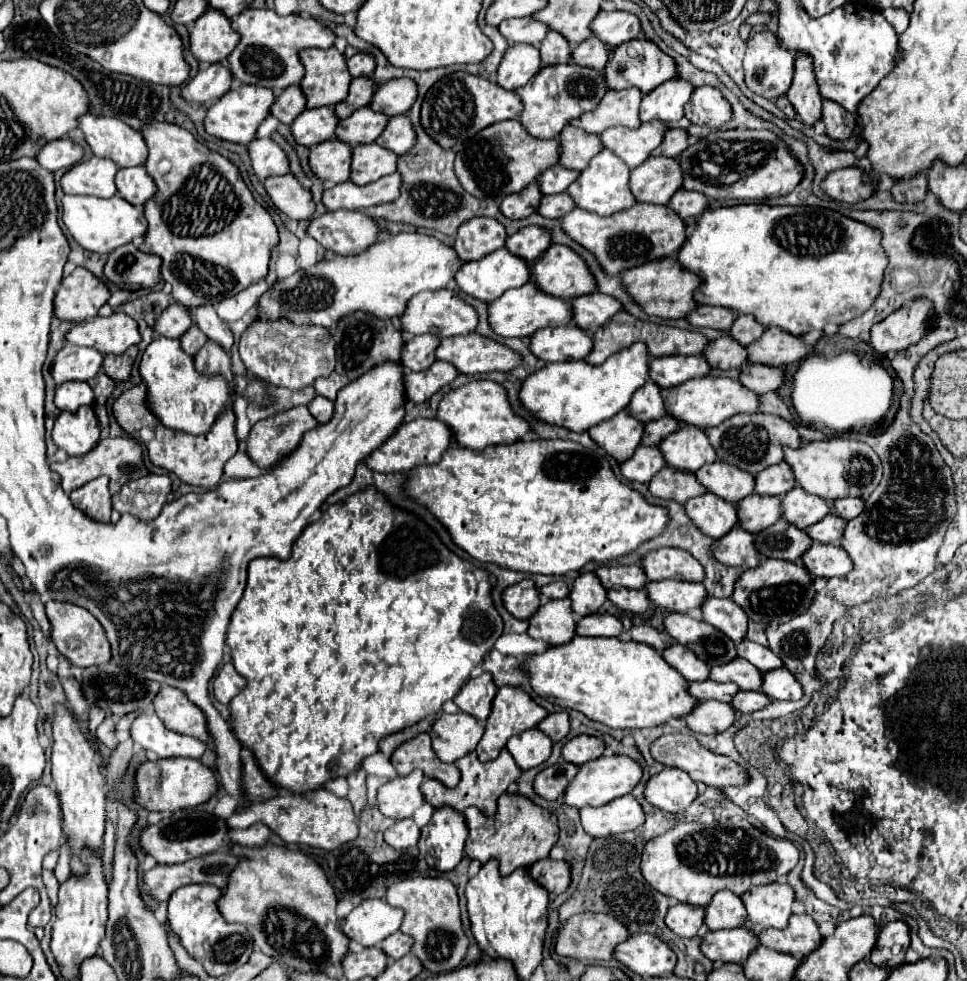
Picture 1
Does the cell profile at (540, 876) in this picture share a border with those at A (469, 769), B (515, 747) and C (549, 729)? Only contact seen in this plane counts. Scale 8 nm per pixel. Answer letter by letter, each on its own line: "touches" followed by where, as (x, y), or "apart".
A: apart
B: apart
C: apart

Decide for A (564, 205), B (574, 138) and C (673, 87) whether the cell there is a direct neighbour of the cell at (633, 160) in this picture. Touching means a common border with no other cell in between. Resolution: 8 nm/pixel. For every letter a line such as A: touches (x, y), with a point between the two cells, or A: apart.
A: apart
B: touches (600, 141)
C: touches (656, 119)

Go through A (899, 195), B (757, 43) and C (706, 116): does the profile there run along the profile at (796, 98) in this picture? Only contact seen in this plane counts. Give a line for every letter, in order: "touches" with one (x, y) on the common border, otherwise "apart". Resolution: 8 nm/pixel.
A: apart
B: touches (792, 75)
C: apart

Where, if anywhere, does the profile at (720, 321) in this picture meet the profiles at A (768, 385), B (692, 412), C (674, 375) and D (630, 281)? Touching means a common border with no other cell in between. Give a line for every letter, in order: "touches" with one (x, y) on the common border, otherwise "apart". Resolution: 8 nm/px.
A: apart
B: apart
C: apart
D: touches (691, 311)

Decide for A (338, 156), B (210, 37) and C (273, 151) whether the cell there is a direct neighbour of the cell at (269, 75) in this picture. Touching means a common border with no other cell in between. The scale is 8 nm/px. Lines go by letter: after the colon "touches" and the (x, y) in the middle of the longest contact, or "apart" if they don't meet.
A: apart
B: touches (237, 42)
C: apart

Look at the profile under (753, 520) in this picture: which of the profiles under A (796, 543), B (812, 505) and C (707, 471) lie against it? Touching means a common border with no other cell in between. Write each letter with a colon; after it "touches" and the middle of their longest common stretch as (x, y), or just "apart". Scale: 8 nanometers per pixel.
A: touches (767, 527)
B: touches (781, 507)
C: touches (744, 497)

